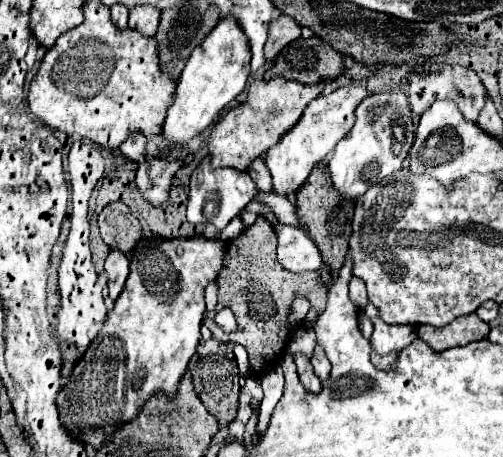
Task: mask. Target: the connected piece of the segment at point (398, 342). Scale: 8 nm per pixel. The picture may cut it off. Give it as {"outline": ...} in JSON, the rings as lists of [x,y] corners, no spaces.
{"outline":[[[372,304],[364,308],[364,314],[374,324],[374,334],[370,338],[372,350],[378,350],[380,354],[402,352],[412,342],[412,338],[416,338],[416,330],[410,328],[408,324],[394,324],[394,326],[386,324]]]}

